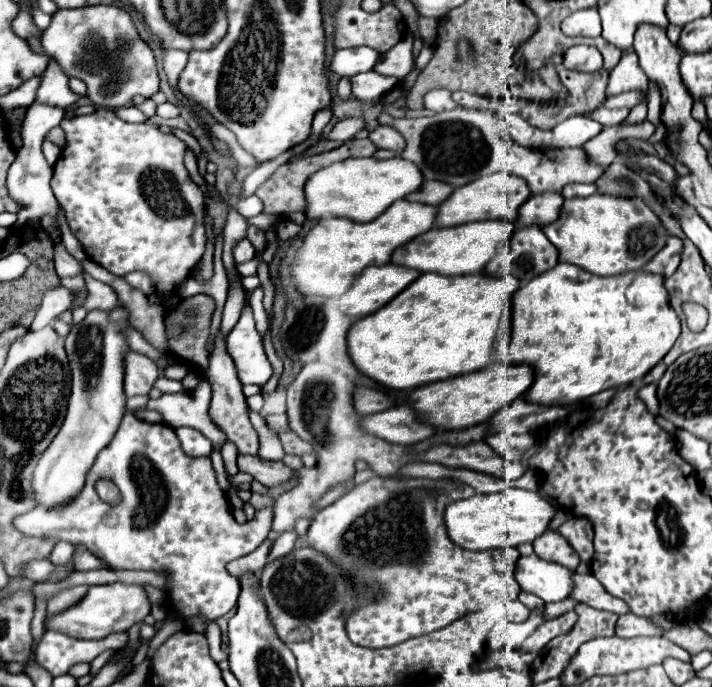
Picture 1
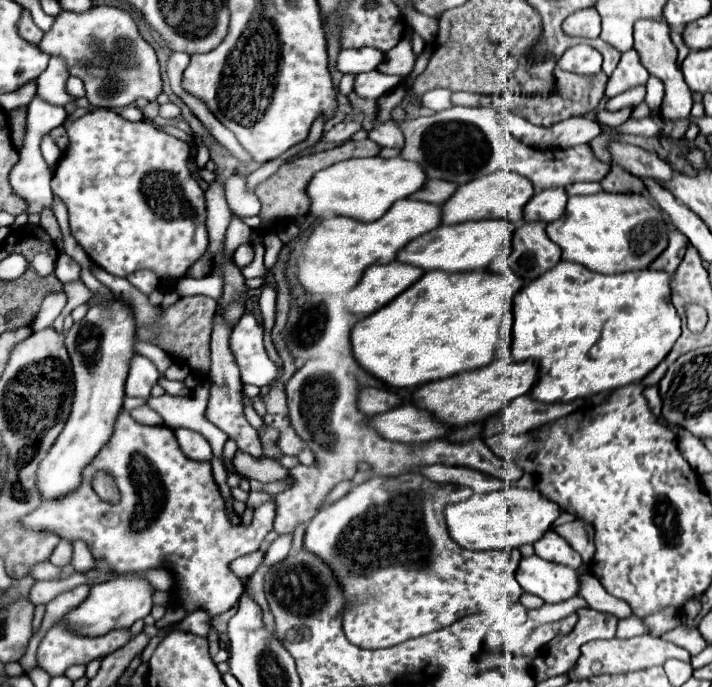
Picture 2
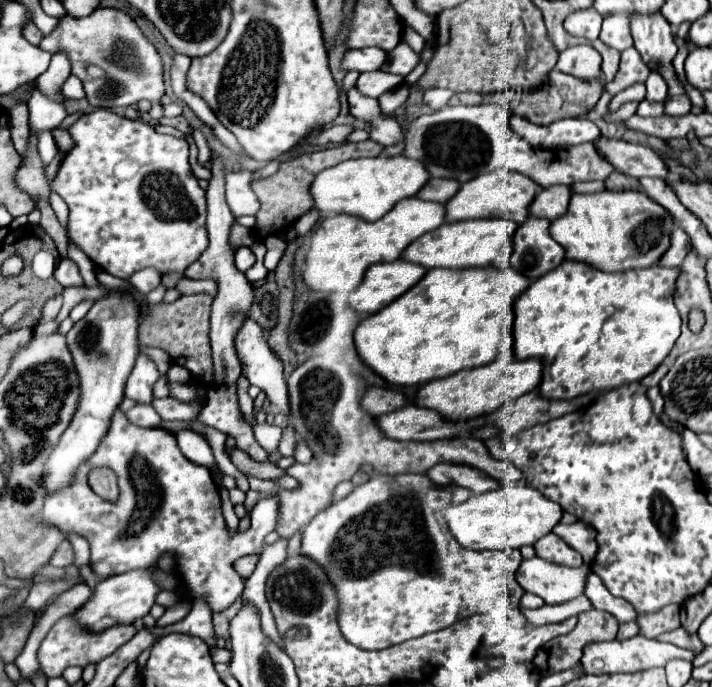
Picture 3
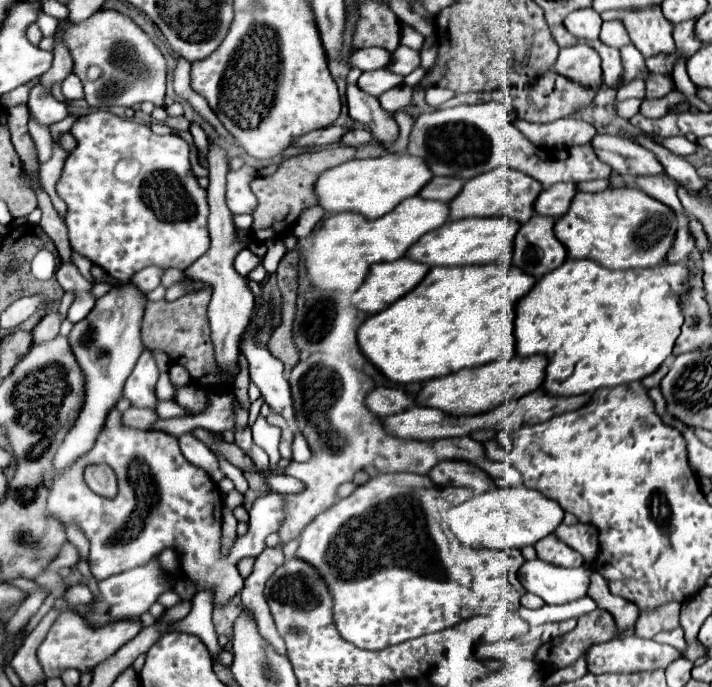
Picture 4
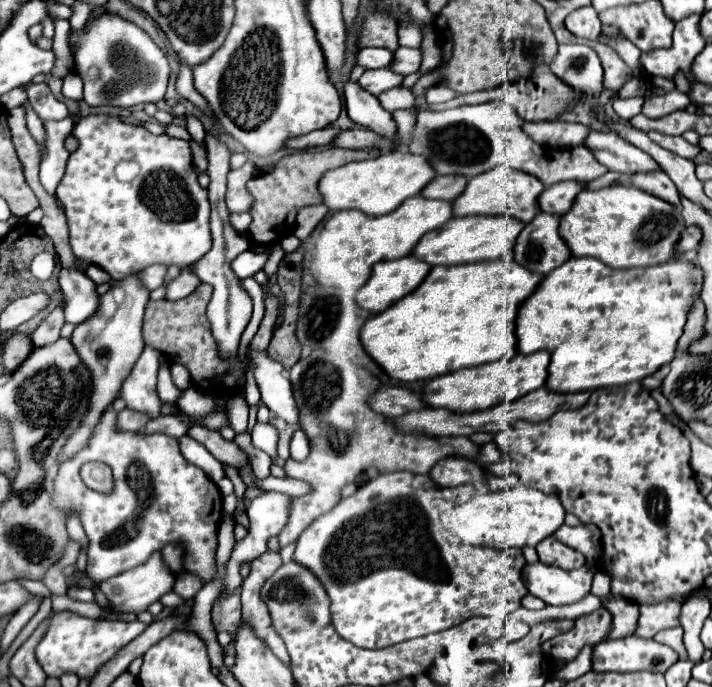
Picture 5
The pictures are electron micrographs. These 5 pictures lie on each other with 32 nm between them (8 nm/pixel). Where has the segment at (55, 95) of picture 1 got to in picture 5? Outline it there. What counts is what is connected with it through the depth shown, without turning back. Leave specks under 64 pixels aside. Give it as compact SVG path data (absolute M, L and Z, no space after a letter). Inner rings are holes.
M56 18L54 22L56 22L56 34L54 34L52 52L56 54L56 64L54 64L52 74L48 74L48 78L64 78L68 72L72 72L72 66L74 66L68 38L66 38L70 24L68 24L68 20L60 20L60 18Z

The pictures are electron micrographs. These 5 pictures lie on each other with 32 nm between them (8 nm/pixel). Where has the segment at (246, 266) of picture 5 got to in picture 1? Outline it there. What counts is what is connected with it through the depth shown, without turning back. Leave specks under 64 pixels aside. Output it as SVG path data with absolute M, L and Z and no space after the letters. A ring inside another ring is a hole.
M242 238L240 242L236 242L236 246L232 248L232 254L234 254L234 260L236 262L246 262L246 260L252 260L252 244L248 238Z

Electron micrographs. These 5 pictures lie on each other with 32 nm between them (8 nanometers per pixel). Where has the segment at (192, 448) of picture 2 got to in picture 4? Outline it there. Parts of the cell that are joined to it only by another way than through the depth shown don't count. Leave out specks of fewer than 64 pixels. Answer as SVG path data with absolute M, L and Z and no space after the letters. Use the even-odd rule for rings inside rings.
M186 432L186 434L178 436L178 444L180 444L180 450L186 456L186 460L190 460L192 464L204 468L214 482L222 480L224 474L218 468L216 456L202 440L196 440L196 436L192 436L192 432Z

